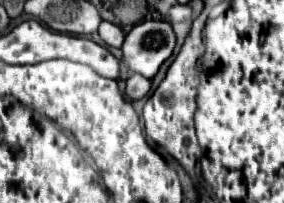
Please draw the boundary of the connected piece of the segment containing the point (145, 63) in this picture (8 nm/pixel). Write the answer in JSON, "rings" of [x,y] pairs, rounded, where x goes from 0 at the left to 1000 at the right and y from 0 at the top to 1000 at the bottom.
{"rings":[[[500,108],[465,138],[444,177],[430,256],[437,305],[465,355],[486,355],[514,384],[542,384],[563,325],[606,276],[620,227],[613,148],[592,108]]]}

